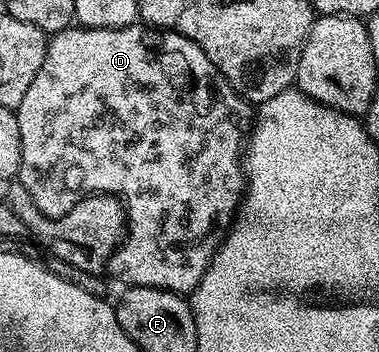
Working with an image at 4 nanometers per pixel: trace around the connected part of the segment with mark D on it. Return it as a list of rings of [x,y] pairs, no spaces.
[[[135,22],[127,28],[71,26],[49,37],[44,62],[40,70],[36,70],[32,86],[28,86],[28,91],[24,93],[24,98],[20,98],[20,106],[16,109],[22,147],[16,180],[24,186],[24,190],[28,190],[28,194],[32,194],[32,202],[36,202],[36,206],[45,216],[68,214],[68,210],[72,210],[72,206],[79,204],[85,196],[113,194],[121,198],[126,205],[128,235],[124,243],[110,255],[109,279],[119,280],[122,286],[148,286],[190,294],[204,278],[214,253],[222,247],[226,233],[230,231],[231,223],[241,205],[244,195],[244,168],[240,163],[240,153],[244,148],[244,137],[252,124],[252,108],[248,101],[218,74],[218,68],[210,61],[202,45],[181,31],[153,32],[152,29],[141,28],[140,25],[141,23]]]

